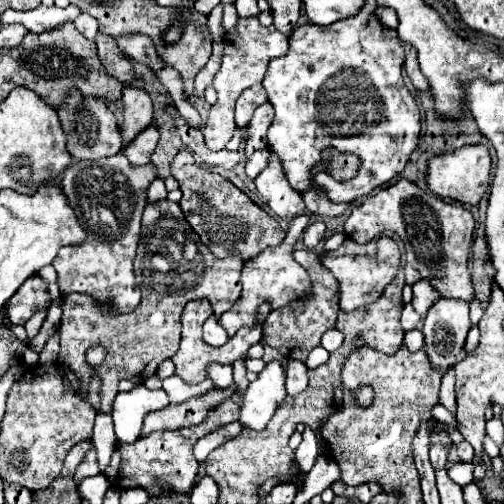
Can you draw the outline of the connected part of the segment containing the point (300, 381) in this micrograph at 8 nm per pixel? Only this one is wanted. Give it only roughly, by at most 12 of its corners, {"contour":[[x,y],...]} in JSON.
{"contour":[[288,359],[288,396],[308,388],[308,366]]}

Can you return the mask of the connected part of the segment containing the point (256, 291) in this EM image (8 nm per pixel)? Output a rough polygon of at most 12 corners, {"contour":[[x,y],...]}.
{"contour":[[300,214],[280,246],[242,268],[242,294],[220,316],[228,336],[258,326],[258,308],[306,300],[310,276],[292,256]]}

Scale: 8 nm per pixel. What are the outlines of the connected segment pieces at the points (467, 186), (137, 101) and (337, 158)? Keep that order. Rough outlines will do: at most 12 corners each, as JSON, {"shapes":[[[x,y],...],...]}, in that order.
{"shapes":[[[488,148],[436,154],[428,188],[476,206],[491,182]],[[124,86],[124,146],[152,124],[152,98],[146,90]],[[332,150],[330,172],[344,182],[358,174],[360,158]]]}

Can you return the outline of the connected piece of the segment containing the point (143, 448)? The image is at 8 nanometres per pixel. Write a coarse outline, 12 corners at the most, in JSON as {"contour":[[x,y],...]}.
{"contour":[[226,398],[196,426],[118,444],[102,474],[190,492],[200,462],[194,444],[240,418]]}

